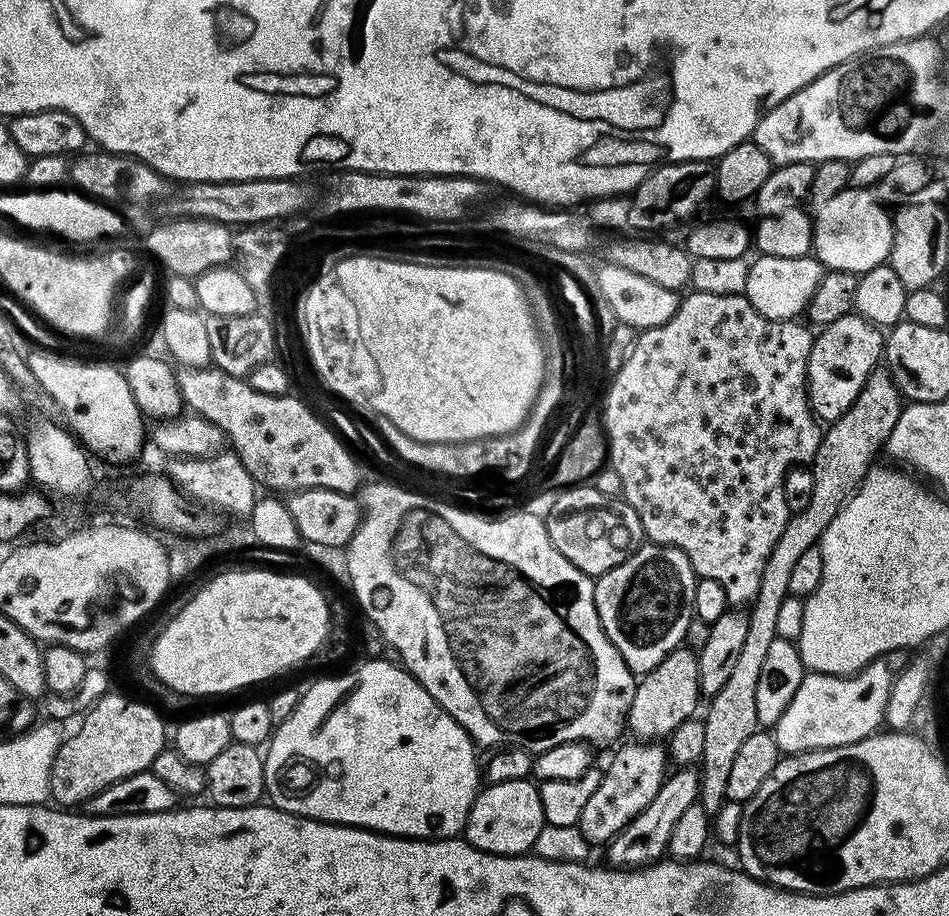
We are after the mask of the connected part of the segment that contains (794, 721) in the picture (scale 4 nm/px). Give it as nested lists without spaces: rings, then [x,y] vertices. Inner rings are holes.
[[[887,659],[870,661],[853,676],[831,676],[809,671],[798,686],[798,694],[786,706],[774,726],[781,753],[813,752],[816,748],[833,748],[858,742],[873,735],[885,723],[884,711],[890,698],[894,669]]]

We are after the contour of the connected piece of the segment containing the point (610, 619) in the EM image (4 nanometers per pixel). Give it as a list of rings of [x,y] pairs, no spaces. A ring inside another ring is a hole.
[[[651,542],[641,543],[640,547],[626,558],[626,562],[595,577],[594,602],[602,630],[634,674],[654,670],[654,666],[658,666],[658,662],[662,662],[666,654],[683,645],[686,628],[694,618],[692,603],[697,579],[695,570],[690,566],[686,554],[682,554],[682,550],[671,548],[668,544]]]

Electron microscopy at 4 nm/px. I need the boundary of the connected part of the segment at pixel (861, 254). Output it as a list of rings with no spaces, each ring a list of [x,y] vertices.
[[[836,196],[823,201],[819,205],[820,214],[817,213],[812,234],[812,247],[814,255],[825,269],[846,270],[863,274],[869,272],[874,266],[885,263],[892,249],[892,229],[894,227],[894,216],[883,203],[876,207],[880,216],[872,216],[872,208],[864,208],[864,200],[839,200]]]

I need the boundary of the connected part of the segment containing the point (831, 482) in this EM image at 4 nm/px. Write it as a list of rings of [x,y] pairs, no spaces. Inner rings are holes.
[[[877,370],[870,374],[870,378],[866,378],[866,384],[862,386],[858,398],[854,398],[850,410],[846,410],[842,418],[832,420],[823,429],[820,445],[810,465],[814,482],[810,502],[802,511],[789,515],[786,530],[782,530],[778,542],[774,542],[774,550],[770,550],[770,558],[766,558],[766,566],[762,566],[762,586],[758,586],[758,594],[752,599],[746,612],[748,625],[742,654],[738,657],[726,686],[722,686],[722,690],[718,690],[718,694],[714,694],[707,701],[708,713],[703,713],[702,716],[706,728],[706,742],[698,761],[698,803],[709,814],[716,814],[716,811],[726,804],[726,781],[730,775],[730,765],[746,738],[758,731],[758,677],[770,642],[778,638],[778,614],[782,610],[782,602],[786,602],[788,597],[793,567],[804,551],[819,545],[826,526],[834,522],[838,510],[864,481],[868,469],[873,467],[875,460],[872,459],[879,452],[881,455],[882,449],[887,445],[890,430],[894,430],[900,417],[901,407],[902,397],[894,386],[891,374],[887,370]]]

